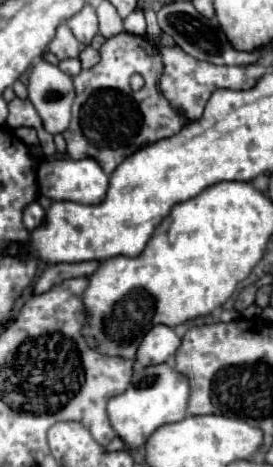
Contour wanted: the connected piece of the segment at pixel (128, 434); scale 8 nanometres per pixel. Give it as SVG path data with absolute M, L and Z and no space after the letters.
M167 363L149 365L139 373L133 373L131 385L123 395L111 397L107 405L107 413L117 435L127 443L129 449L137 449L145 445L149 435L167 423L177 423L187 417L189 403L189 379L169 367Z

